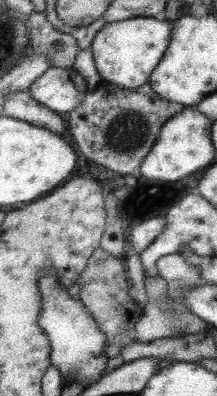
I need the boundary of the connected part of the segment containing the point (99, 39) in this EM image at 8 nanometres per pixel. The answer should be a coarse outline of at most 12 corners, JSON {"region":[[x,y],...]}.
{"region":[[170,21],[102,26],[89,48],[102,82],[145,85],[164,56]]}

